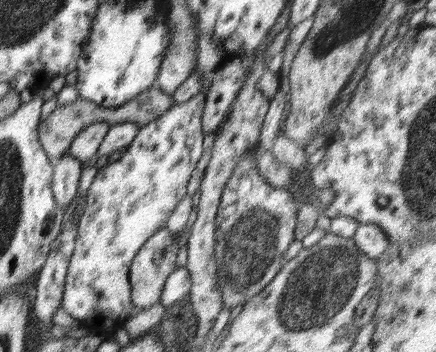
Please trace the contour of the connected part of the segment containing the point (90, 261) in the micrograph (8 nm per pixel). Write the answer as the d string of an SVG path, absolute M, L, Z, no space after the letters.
M199 92L199 94L193 96L186 103L181 103L180 105L174 104L171 109L167 110L165 114L161 115L161 117L151 121L147 125L139 128L137 132L137 136L133 140L133 143L129 148L125 150L125 152L121 155L121 157L111 163L107 164L104 167L101 167L97 170L96 176L88 190L87 196L87 204L85 205L84 212L81 215L81 219L78 223L76 240L75 240L75 249L73 251L73 255L70 258L69 269L66 273L66 282L64 287L64 294L62 295L61 305L63 309L73 319L80 321L82 324L85 323L87 319L94 319L99 317L99 315L103 315L103 317L117 317L117 319L121 319L121 325L124 323L129 317L131 317L131 311L134 307L131 301L131 282L129 279L130 267L133 263L133 258L137 256L137 252L141 250L144 243L155 233L157 233L160 229L166 227L167 219L171 215L175 206L183 197L186 195L186 187L189 179L191 179L191 173L195 169L197 165L197 161L201 155L203 155L203 137L204 133L202 130L202 114L205 106L205 94Z

